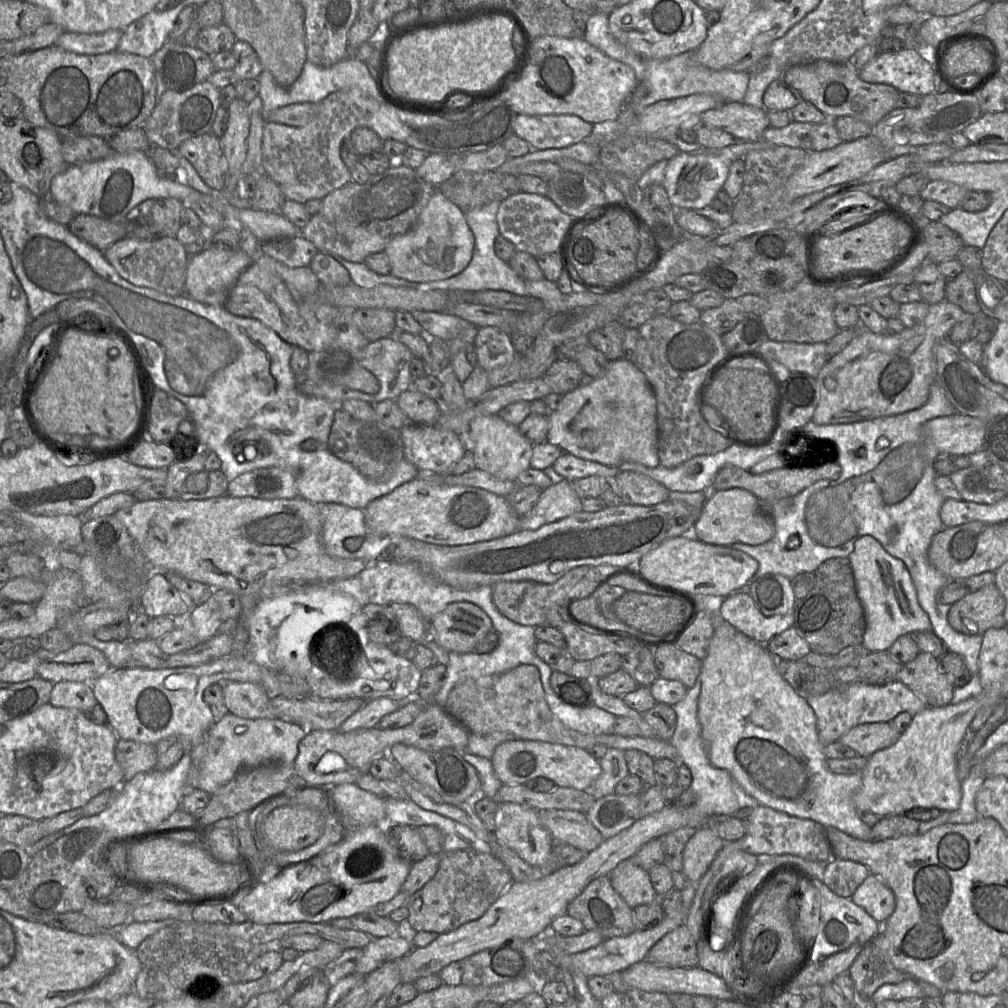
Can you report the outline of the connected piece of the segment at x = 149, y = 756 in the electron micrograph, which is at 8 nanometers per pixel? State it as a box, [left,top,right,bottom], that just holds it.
[115,739,157,781]

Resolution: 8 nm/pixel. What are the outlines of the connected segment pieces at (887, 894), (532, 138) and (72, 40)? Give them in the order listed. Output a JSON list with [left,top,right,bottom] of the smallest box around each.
[[851,875,895,925],[514,114,592,150],[54,29,122,54]]

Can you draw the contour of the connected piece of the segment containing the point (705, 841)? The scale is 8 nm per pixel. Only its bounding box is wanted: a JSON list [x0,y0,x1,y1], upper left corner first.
[683,826,725,883]

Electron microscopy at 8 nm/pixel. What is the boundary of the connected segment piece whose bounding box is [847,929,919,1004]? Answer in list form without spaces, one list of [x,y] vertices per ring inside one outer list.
[[[882,929],[868,944],[862,947],[861,952],[847,973],[853,980],[859,996],[859,1003],[861,1004],[869,1003],[874,993],[884,985],[899,984],[907,980],[918,984],[917,980],[919,980],[910,974],[899,971],[893,966],[885,949],[885,938],[882,936]]]

